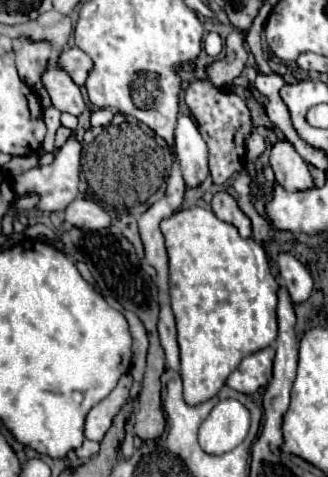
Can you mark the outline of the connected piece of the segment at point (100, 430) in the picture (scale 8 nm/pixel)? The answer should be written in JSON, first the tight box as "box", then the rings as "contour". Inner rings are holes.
{"box":[84,373,132,441],"contour":[[[130,373],[128,375],[122,375],[122,379],[118,381],[116,389],[106,399],[102,399],[98,405],[94,405],[90,409],[90,413],[86,415],[86,425],[84,425],[86,439],[102,441],[102,437],[106,435],[106,431],[112,427],[114,415],[128,401],[130,387],[132,387],[132,375]]]}

